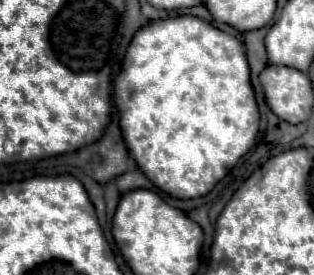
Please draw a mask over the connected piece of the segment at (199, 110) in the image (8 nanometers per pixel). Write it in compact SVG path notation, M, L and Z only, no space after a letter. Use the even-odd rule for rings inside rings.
M196 16L154 20L134 34L122 70L114 80L114 102L120 110L120 128L132 158L152 184L174 198L206 196L252 148L260 128L242 44Z

